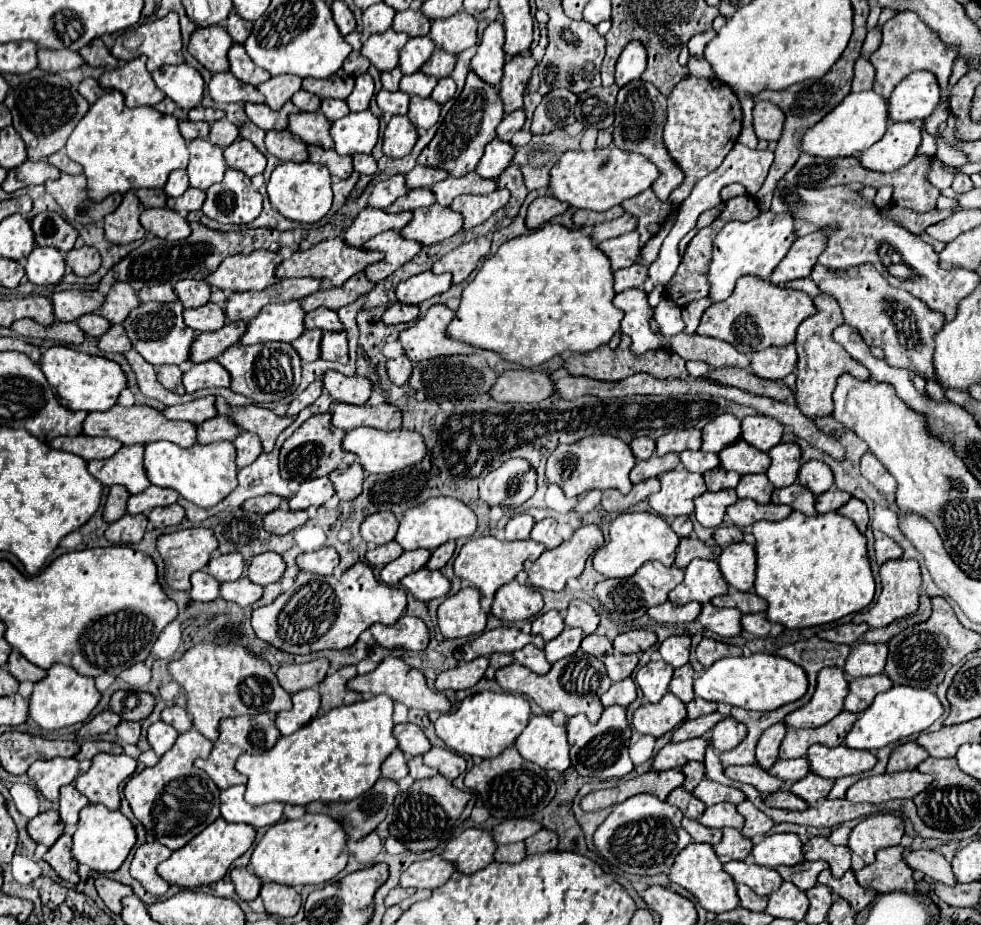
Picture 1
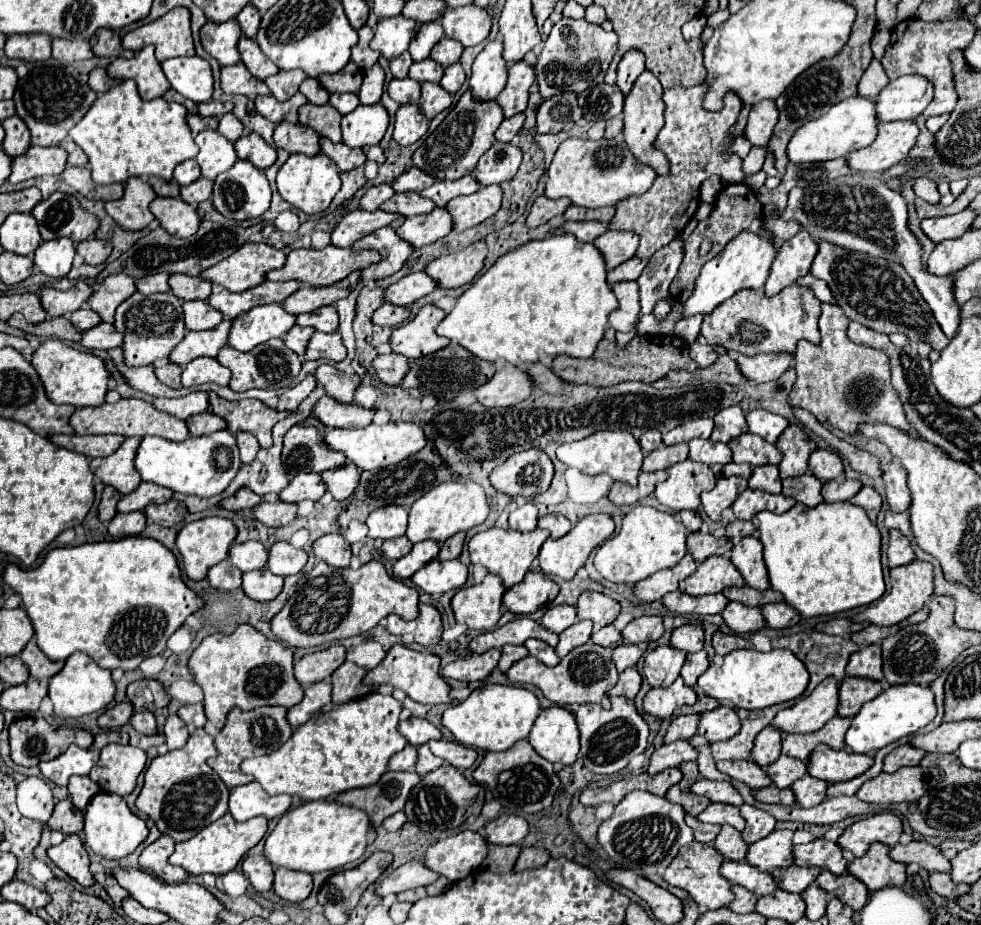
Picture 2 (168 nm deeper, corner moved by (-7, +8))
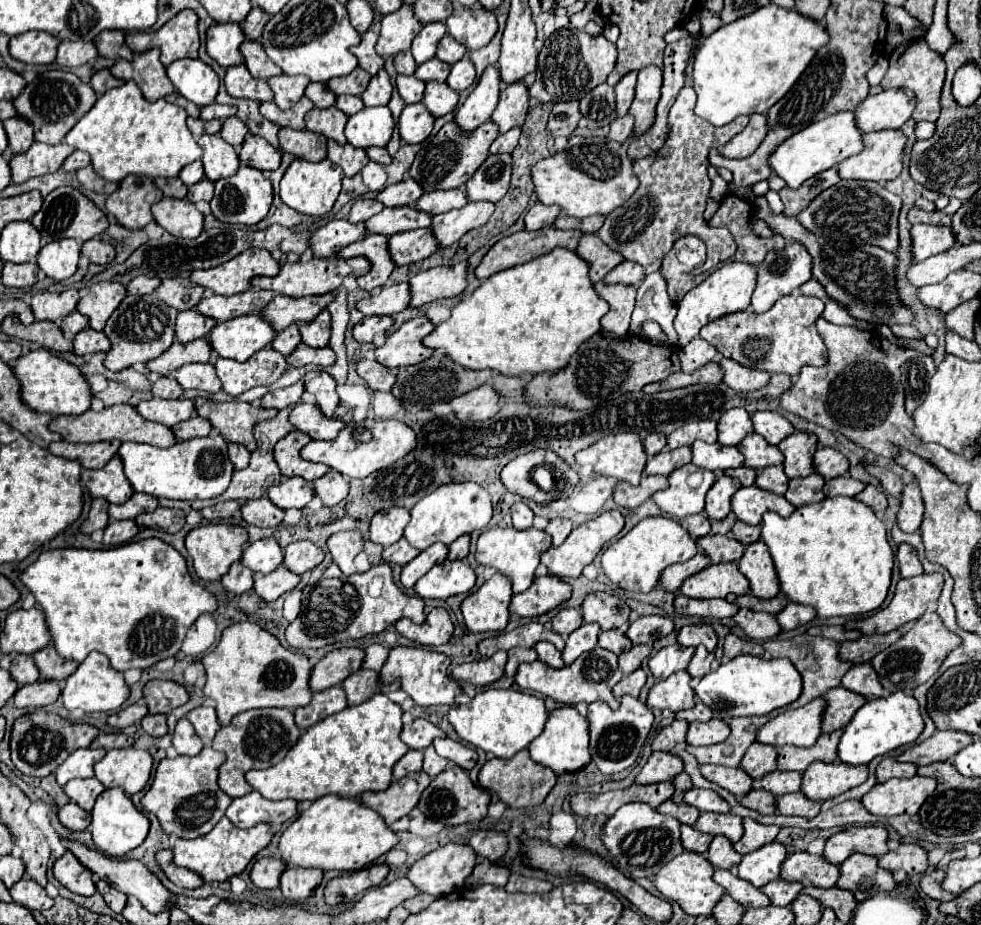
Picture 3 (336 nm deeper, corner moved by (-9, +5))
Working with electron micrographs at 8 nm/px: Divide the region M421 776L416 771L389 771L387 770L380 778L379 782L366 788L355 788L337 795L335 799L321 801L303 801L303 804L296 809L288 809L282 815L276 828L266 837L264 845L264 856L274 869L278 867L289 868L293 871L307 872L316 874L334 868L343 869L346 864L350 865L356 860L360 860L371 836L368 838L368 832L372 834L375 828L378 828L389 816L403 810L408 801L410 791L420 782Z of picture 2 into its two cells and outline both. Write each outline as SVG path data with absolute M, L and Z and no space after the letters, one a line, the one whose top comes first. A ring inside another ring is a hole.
M387 770L373 786L347 790L335 799L340 804L364 810L374 830L389 816L404 809L410 791L419 784L420 779L416 771Z
M336 799L303 801L301 806L296 809L288 809L282 815L276 828L266 837L263 855L274 866L274 869L283 867L308 874L316 874L316 872L324 872L324 870L334 872L334 868L341 870L342 866L345 867L346 864L350 865L362 858L371 840L371 836L368 838L368 832L372 834L373 830L368 814L364 810L340 804Z

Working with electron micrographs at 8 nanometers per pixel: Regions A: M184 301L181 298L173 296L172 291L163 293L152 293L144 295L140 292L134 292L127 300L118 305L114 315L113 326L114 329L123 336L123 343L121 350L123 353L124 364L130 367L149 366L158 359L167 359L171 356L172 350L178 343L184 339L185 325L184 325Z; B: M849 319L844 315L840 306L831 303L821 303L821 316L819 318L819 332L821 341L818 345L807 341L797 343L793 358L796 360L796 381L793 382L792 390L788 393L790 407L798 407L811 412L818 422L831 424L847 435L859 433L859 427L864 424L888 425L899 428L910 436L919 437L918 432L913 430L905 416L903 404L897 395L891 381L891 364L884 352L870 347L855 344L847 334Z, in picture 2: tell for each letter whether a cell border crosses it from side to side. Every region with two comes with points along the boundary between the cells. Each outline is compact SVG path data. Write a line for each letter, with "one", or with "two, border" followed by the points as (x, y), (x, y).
A: one
B: one

